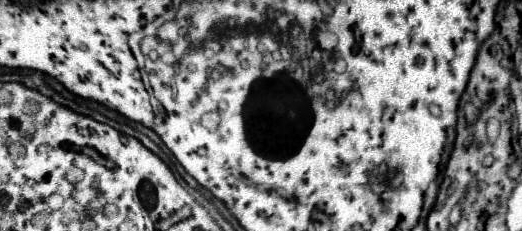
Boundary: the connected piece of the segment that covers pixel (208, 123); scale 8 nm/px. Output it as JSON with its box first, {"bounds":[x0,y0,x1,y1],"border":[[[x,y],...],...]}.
{"bounds":[201,112,221,134],"border":[[[205,112],[205,114],[201,116],[201,124],[203,124],[203,128],[209,130],[209,132],[215,132],[215,134],[217,134],[219,122],[221,122],[221,116],[215,114],[215,112]]]}

